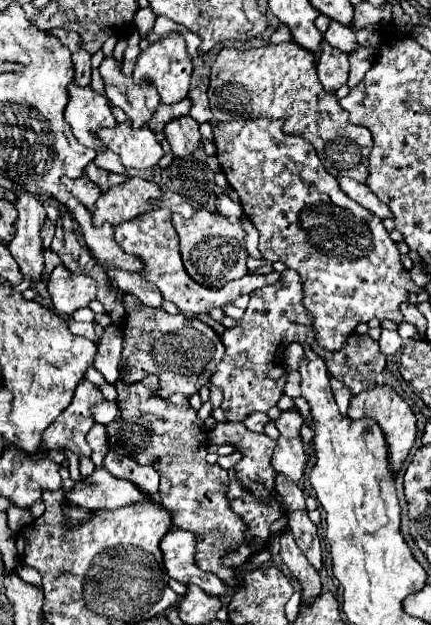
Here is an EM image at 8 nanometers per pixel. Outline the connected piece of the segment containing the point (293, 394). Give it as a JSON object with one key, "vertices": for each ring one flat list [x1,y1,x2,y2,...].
{"vertices":[[288,368,288,378,286,378,286,388,284,392,290,396,290,398,298,398,300,396,300,374,298,370,290,370]]}

